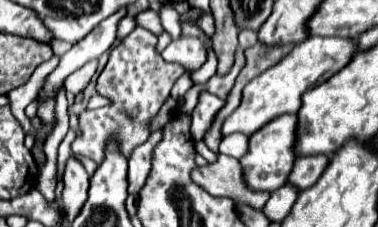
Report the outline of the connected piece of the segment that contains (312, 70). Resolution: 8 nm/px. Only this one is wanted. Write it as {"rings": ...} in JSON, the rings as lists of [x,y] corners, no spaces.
{"rings":[[[311,36],[305,42],[297,44],[279,64],[265,70],[261,76],[253,78],[243,88],[241,104],[235,108],[235,112],[223,122],[221,134],[229,136],[233,132],[241,132],[245,136],[251,136],[271,120],[283,116],[283,114],[297,114],[301,106],[301,94],[325,80],[329,80],[333,74],[337,74],[351,56],[355,54],[355,40],[349,38],[321,38]]]}

